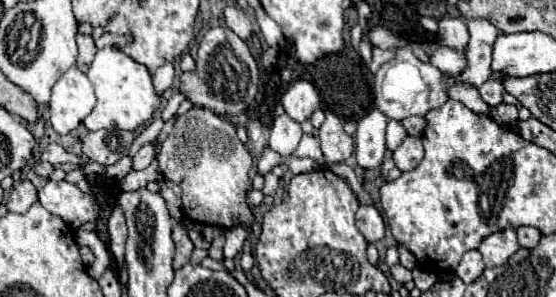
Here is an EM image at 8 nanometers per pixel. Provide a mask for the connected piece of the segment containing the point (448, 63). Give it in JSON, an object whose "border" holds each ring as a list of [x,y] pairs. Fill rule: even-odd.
{"border":[[[440,46],[432,56],[430,56],[430,62],[442,70],[444,74],[460,74],[464,68],[466,68],[466,56],[456,52],[456,50],[450,50],[446,46]]]}

